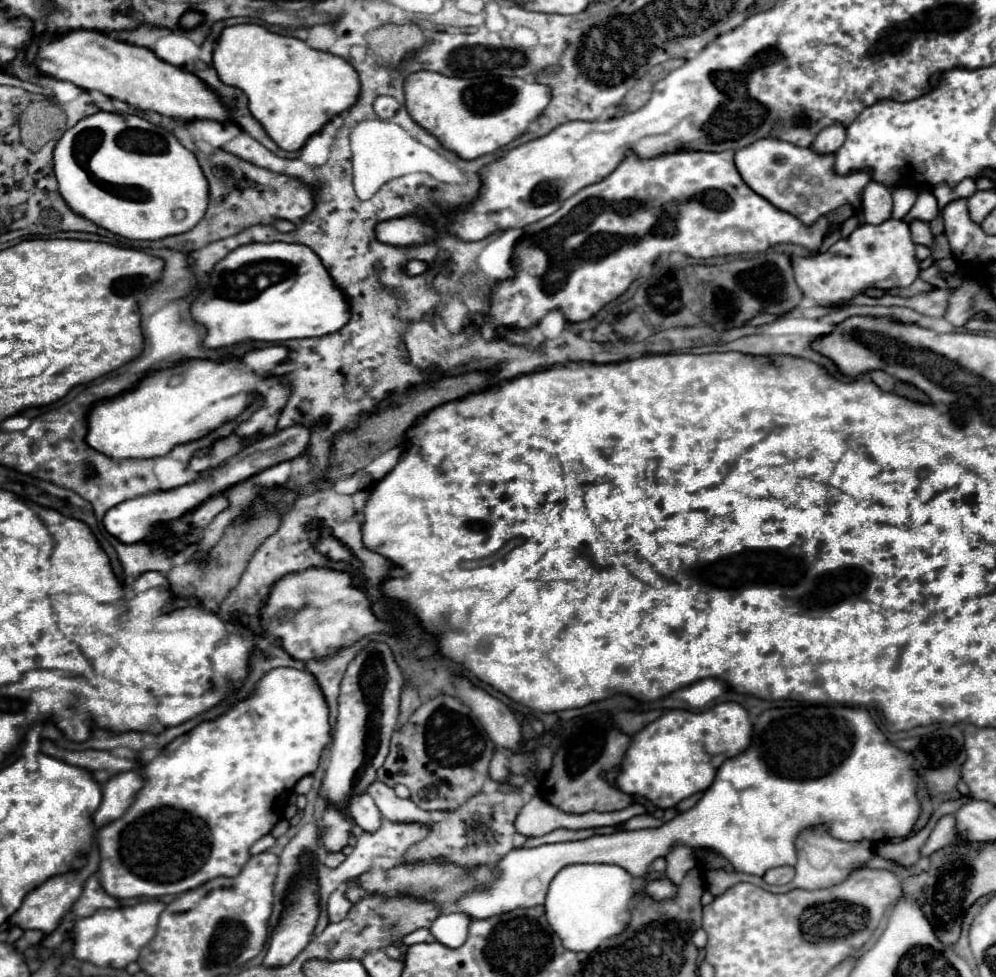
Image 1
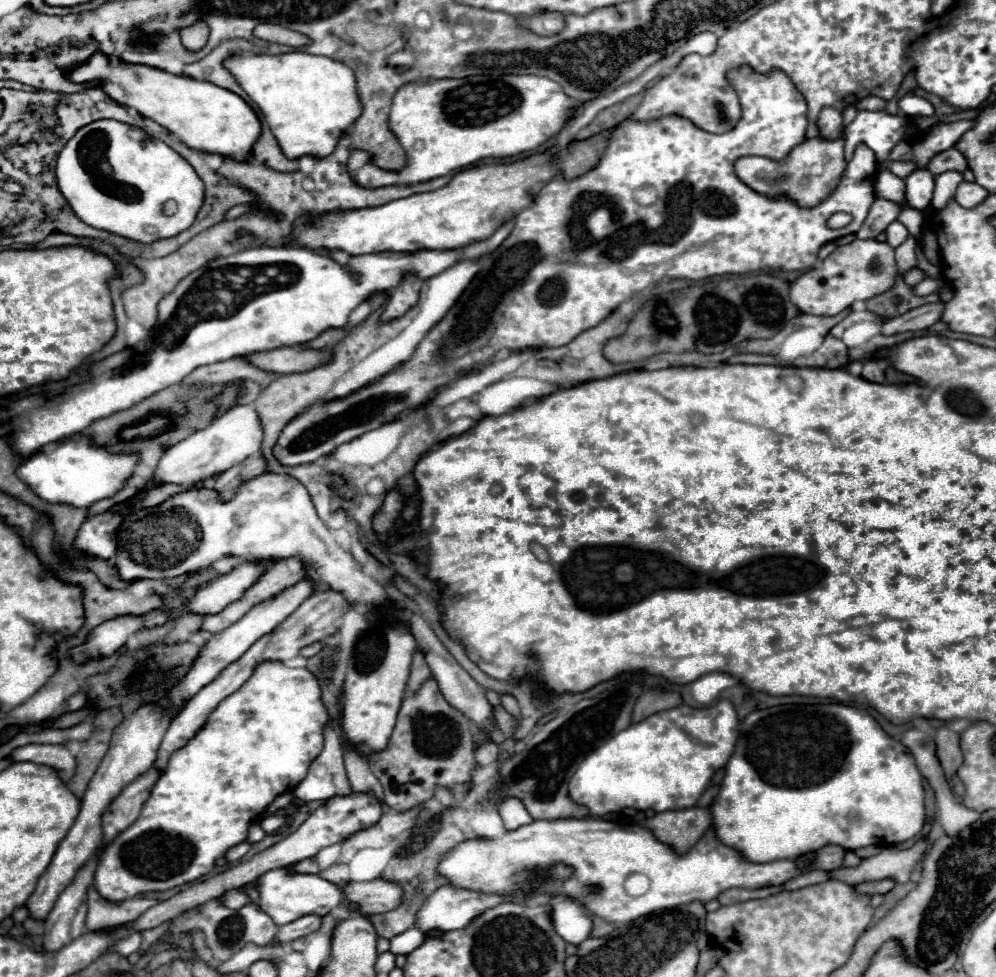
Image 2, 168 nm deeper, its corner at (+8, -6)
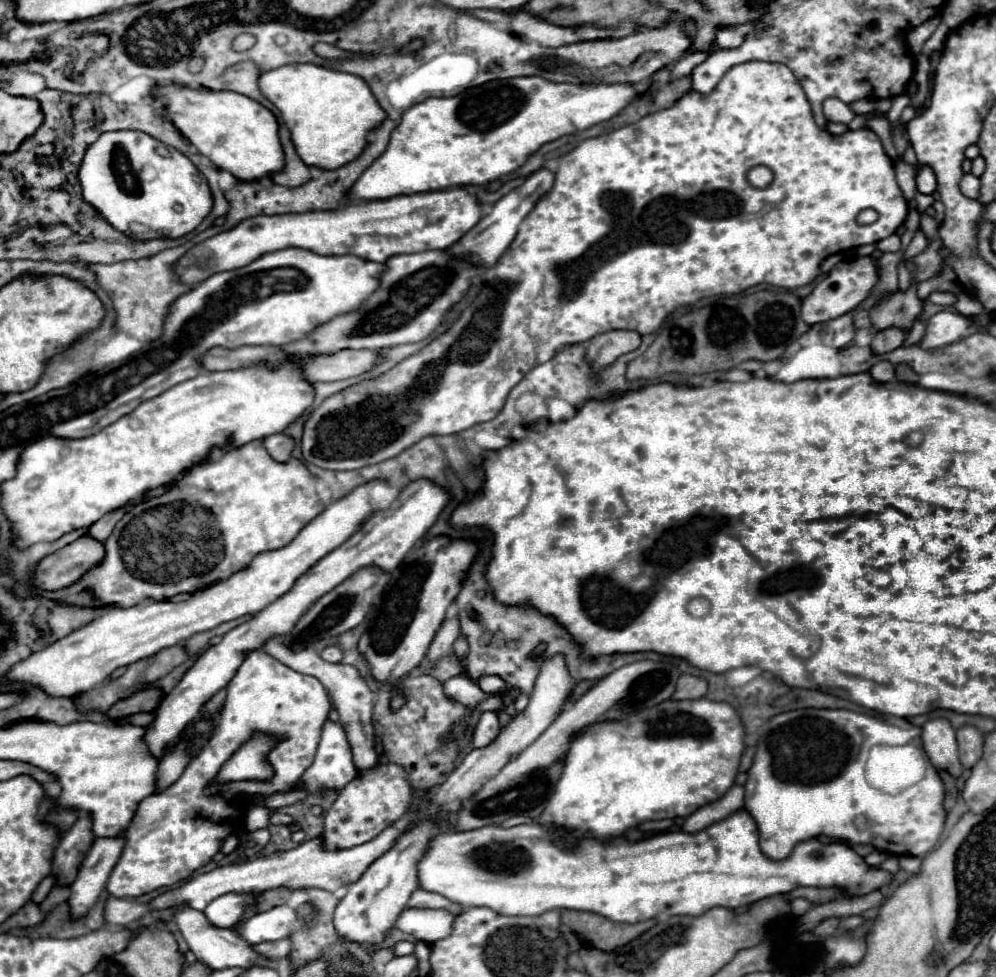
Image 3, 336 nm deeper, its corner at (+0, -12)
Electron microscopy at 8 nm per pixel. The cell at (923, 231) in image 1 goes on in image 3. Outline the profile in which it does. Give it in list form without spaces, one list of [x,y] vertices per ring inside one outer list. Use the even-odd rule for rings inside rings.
[[[891,234],[889,238],[879,240],[877,248],[883,250],[883,252],[897,252],[897,250],[901,250],[901,238],[897,234]]]

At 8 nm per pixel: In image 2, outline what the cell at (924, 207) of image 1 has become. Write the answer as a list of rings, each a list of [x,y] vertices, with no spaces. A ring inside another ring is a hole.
[[[915,170],[913,174],[909,174],[905,178],[905,200],[907,200],[907,204],[911,208],[925,212],[927,206],[931,204],[933,186],[935,186],[935,178],[931,172]]]

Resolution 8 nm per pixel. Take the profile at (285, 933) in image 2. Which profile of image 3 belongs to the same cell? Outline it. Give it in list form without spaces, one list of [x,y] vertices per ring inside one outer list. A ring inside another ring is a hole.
[[[283,938],[283,940],[277,940],[277,942],[263,942],[263,944],[257,944],[253,948],[259,954],[267,956],[267,958],[279,960],[279,958],[287,958],[289,956],[289,952],[291,952],[291,940]]]

